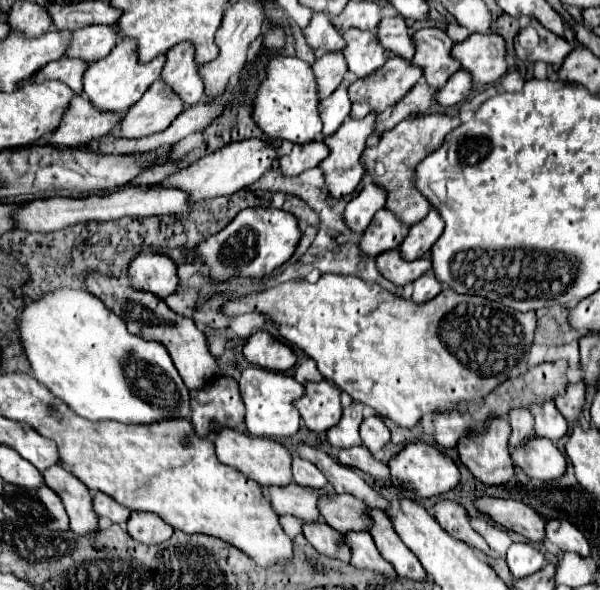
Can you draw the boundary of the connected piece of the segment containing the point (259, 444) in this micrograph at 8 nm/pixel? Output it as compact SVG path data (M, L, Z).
M216 428L212 434L212 442L216 446L216 456L222 464L230 464L238 472L242 472L246 478L258 482L260 486L284 486L290 484L292 480L292 470L290 470L290 450L278 444L276 440L270 438L258 438L250 436L244 432L238 432L234 428Z

